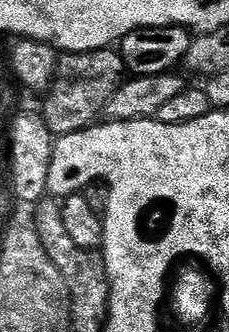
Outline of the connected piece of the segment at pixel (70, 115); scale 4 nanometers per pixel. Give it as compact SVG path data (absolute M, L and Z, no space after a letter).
M118 50L72 52L63 55L59 59L58 72L54 76L54 87L45 97L46 125L55 137L67 136L91 127L105 113L112 94L116 94L116 90L127 76L126 63L122 60L121 51Z

